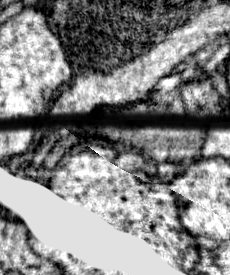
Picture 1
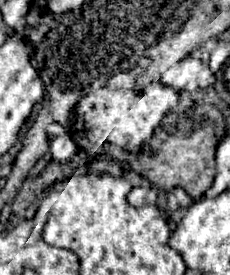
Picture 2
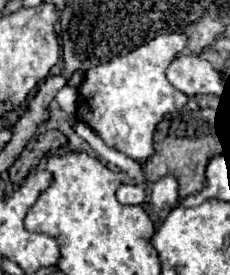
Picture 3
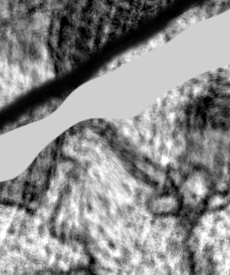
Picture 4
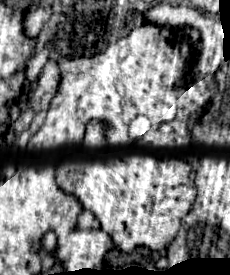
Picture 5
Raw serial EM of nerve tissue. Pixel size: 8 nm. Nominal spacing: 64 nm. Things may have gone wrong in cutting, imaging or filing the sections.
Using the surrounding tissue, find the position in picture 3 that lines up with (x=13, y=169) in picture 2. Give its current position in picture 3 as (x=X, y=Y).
(x=21, y=135)

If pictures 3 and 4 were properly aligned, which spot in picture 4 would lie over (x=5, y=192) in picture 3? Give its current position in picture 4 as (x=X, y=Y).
(x=31, y=201)

